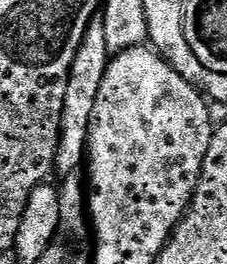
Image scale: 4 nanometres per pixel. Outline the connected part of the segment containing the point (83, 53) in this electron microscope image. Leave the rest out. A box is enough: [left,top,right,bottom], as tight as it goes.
[54,21,109,175]

